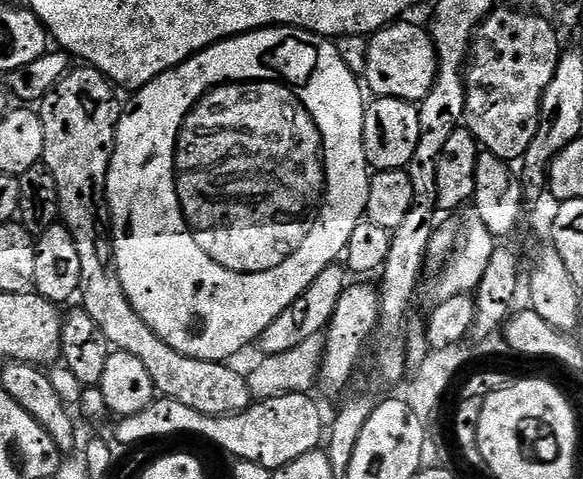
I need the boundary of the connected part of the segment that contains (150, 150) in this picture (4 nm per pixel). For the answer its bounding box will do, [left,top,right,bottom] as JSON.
[108,26,370,362]

